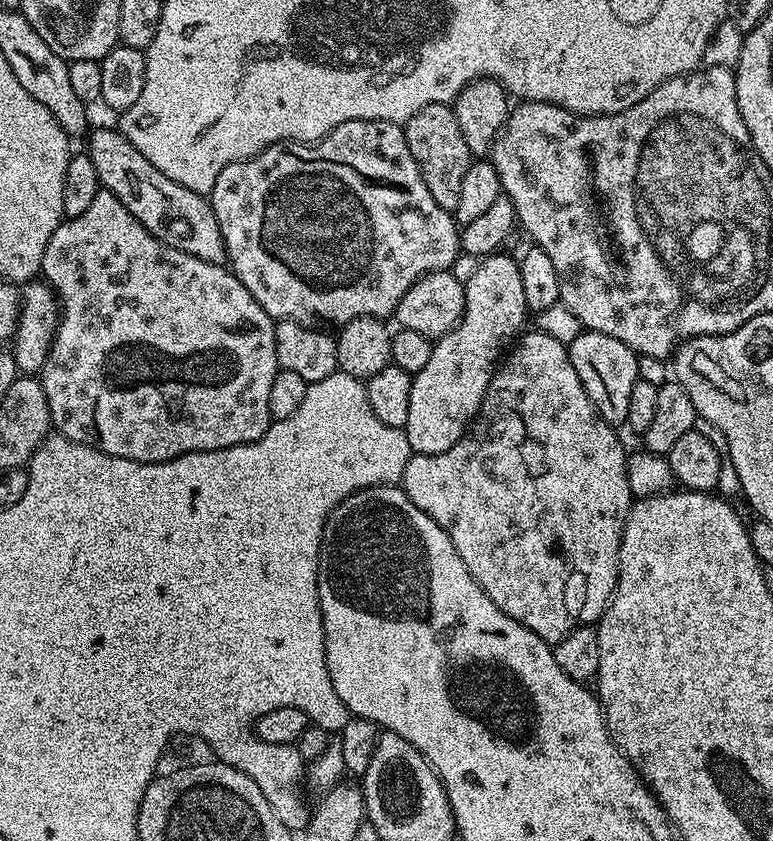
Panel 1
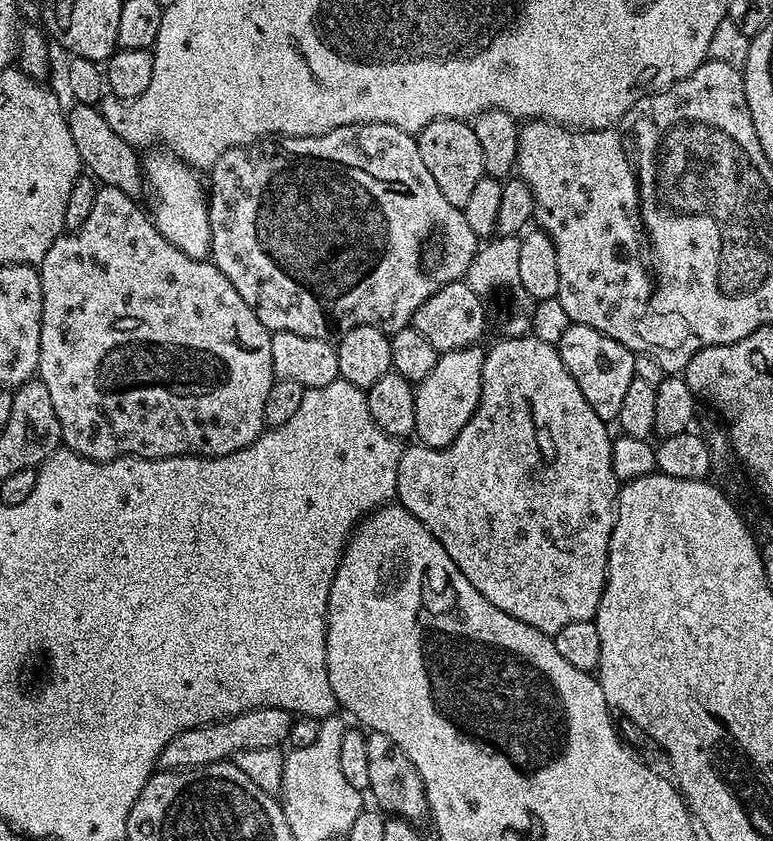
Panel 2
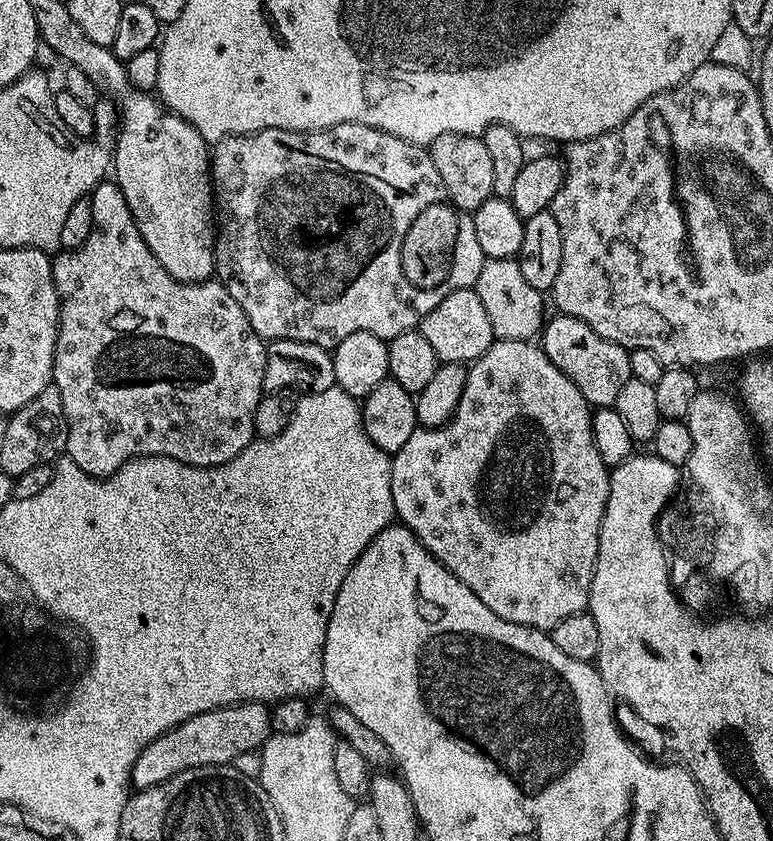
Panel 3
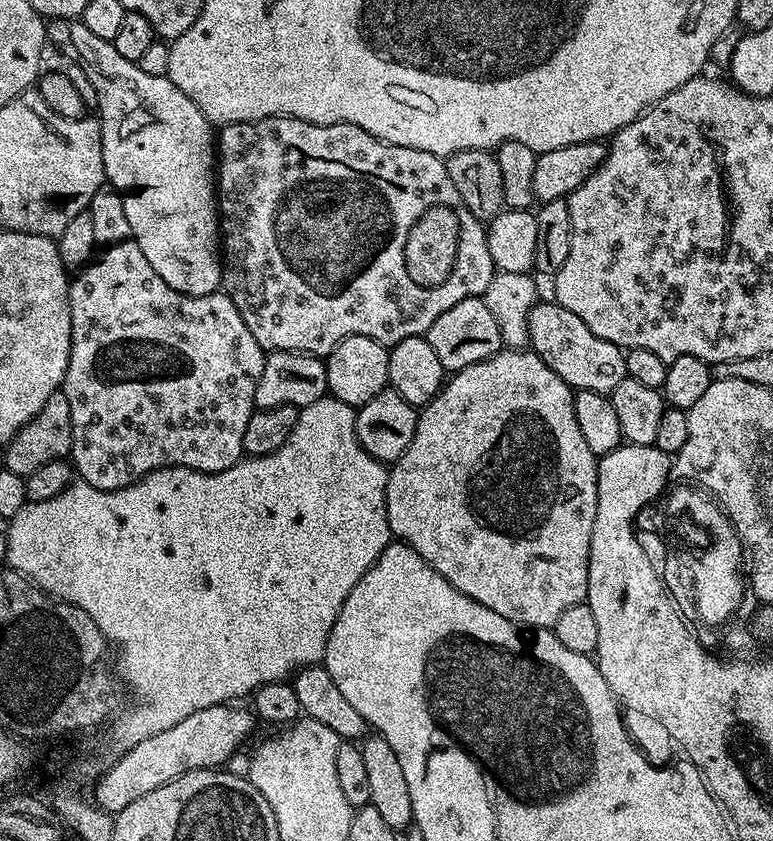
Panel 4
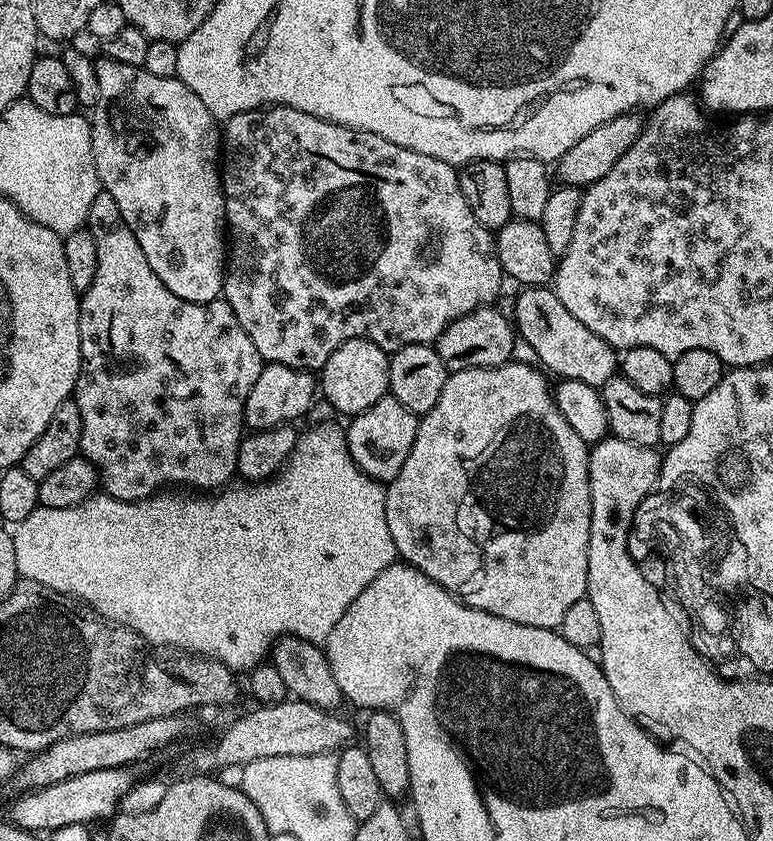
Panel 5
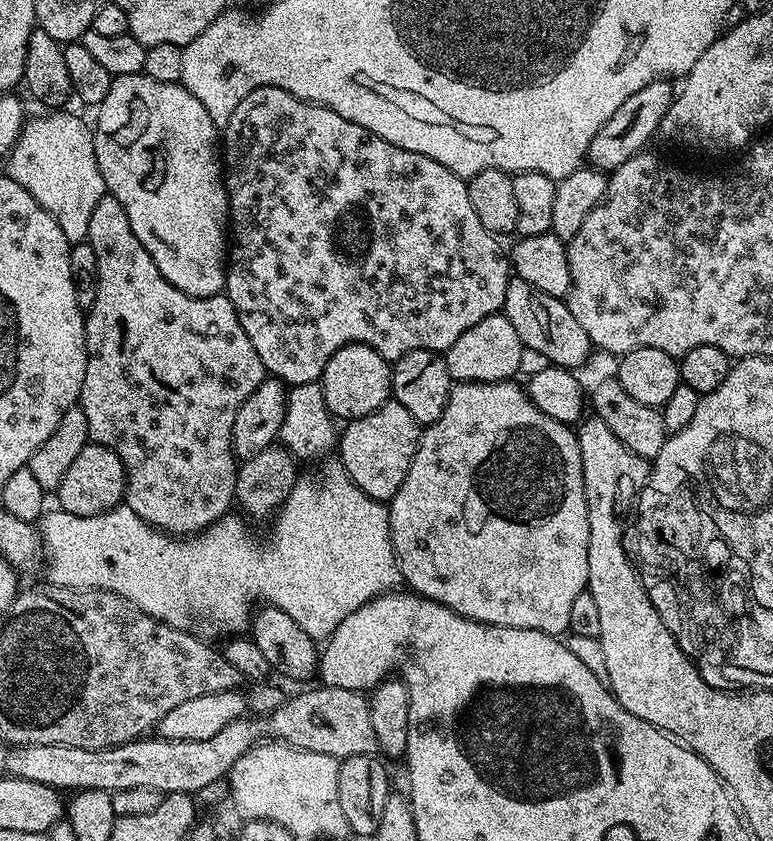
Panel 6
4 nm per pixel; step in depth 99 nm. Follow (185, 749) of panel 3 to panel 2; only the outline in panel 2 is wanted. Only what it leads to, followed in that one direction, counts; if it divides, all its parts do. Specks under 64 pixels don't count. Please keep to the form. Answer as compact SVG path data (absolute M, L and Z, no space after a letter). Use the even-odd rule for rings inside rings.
M252 708L249 712L231 716L229 720L218 720L215 724L191 728L166 742L158 761L159 767L164 770L201 768L207 764L219 764L225 758L235 757L237 752L280 748L287 741L293 719L293 713L281 708Z

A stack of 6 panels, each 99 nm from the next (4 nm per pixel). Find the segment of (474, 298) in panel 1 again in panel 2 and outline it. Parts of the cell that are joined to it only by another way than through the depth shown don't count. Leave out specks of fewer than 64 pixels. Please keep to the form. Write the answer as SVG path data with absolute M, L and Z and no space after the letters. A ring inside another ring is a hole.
M480 346L454 350L453 352L441 352L434 362L434 370L422 378L422 382L415 385L416 397L414 398L414 433L415 439L427 448L448 448L458 434L462 434L462 426L470 422L474 410L480 401L482 394L482 366L484 365L485 349Z

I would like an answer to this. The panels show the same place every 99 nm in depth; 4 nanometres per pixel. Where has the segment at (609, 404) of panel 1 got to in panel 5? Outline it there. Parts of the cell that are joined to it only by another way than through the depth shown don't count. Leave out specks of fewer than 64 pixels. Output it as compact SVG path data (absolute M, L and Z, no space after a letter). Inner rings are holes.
M528 286L516 300L514 328L518 336L530 342L530 347L538 354L540 364L553 377L569 380L578 378L595 388L601 388L610 377L618 372L618 352L610 347L594 330L586 330L562 302L558 302L555 291L548 286Z

